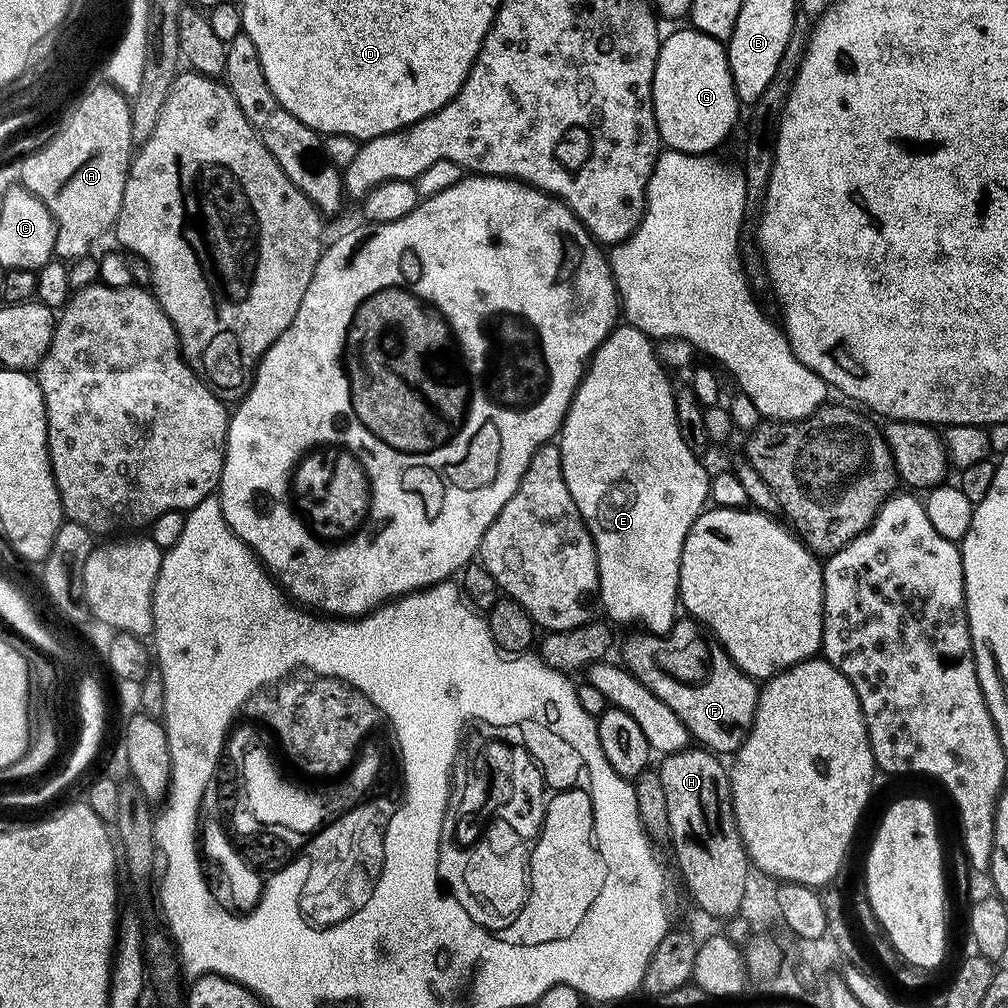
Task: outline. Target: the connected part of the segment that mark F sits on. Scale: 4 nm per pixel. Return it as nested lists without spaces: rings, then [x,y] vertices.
[[[680,618],[672,625],[667,634],[639,635],[632,636],[625,642],[623,667],[632,672],[634,678],[638,678],[638,682],[642,682],[642,686],[646,686],[646,690],[650,690],[655,696],[662,698],[662,702],[666,702],[666,706],[670,706],[670,710],[674,710],[674,714],[678,714],[678,718],[682,718],[689,735],[703,745],[707,751],[713,754],[736,753],[744,745],[746,730],[751,728],[752,719],[756,713],[760,697],[757,681],[746,675],[728,657],[720,643],[713,643],[705,625],[701,624],[699,620]]]

